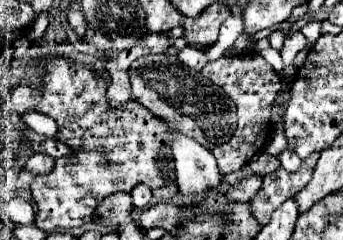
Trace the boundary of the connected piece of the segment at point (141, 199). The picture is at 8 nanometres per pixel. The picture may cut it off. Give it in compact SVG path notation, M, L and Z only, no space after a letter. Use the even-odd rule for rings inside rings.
M136 185L134 189L132 189L132 199L134 199L134 205L138 207L138 209L144 209L144 207L148 207L150 205L150 201L152 201L152 191L150 191L150 187L146 187L146 185Z

